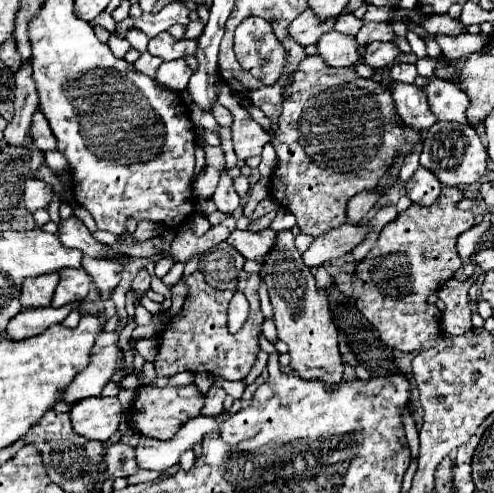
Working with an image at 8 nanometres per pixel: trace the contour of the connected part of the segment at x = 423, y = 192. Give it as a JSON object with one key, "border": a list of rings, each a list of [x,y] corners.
{"border":[[[419,167],[415,175],[407,181],[407,195],[417,205],[433,205],[439,199],[439,193],[443,189],[441,181],[427,169]]]}

